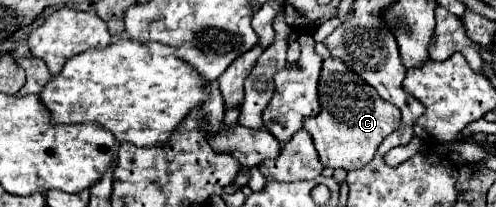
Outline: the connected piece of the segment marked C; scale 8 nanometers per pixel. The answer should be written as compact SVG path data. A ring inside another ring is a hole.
M329 56L323 60L319 76L319 102L321 112L315 118L305 118L303 126L313 136L315 150L323 166L331 168L361 168L373 160L379 144L399 126L401 112L397 106L385 102L373 86L359 74L349 70L341 58Z

